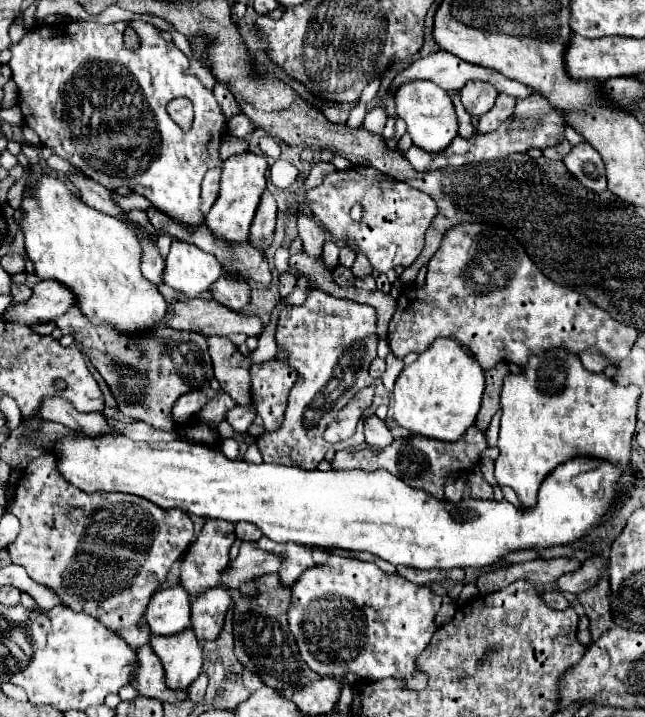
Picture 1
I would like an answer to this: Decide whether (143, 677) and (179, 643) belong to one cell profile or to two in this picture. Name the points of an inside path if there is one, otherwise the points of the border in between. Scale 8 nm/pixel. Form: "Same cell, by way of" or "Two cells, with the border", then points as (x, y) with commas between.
Two cells, with the border (149, 645), (156, 653), (159, 661), (162, 662), (166, 686), (172, 690), (187, 690)

